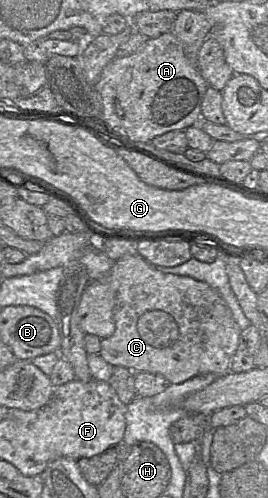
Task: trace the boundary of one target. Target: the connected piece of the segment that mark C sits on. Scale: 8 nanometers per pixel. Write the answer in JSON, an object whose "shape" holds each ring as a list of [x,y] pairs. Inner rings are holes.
{"shape":[[[124,254],[113,262],[108,275],[116,293],[115,331],[110,337],[101,339],[99,355],[113,366],[161,374],[170,384],[179,384],[201,374],[220,376],[230,372],[230,362],[239,346],[242,330],[218,291],[205,282],[163,273],[151,266],[155,265],[150,265],[139,254]]]}

